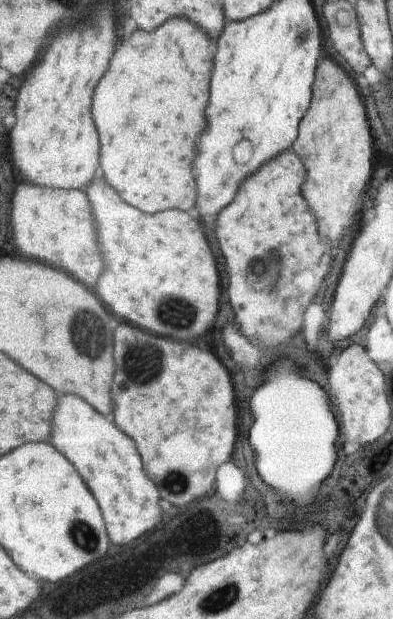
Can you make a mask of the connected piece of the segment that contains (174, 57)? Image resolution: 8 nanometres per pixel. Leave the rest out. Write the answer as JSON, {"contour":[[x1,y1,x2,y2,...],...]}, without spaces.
{"contour":[[184,17,169,18,153,31,135,30,113,52,108,70,95,86,91,113,100,139,100,173,125,203,148,214,195,207,198,193,191,165,197,155,197,137,207,127,204,111,210,98,214,52,213,39]]}

